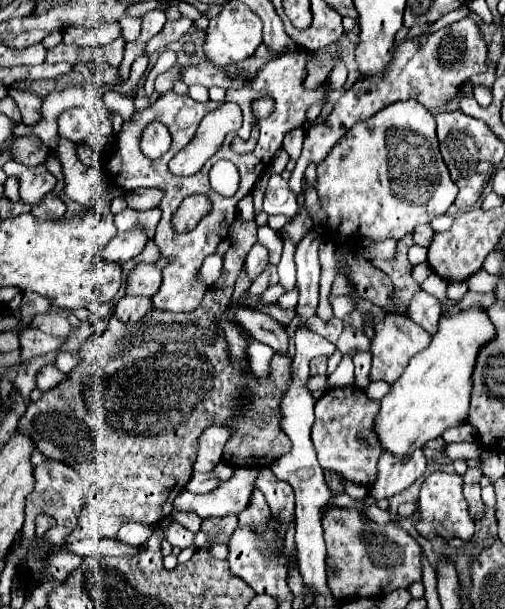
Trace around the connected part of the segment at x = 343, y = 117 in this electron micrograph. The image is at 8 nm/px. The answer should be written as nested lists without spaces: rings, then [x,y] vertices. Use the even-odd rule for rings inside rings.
[[[465,17],[453,25],[447,25],[431,35],[419,35],[411,37],[395,47],[395,59],[385,71],[385,75],[359,79],[353,87],[345,89],[339,101],[335,103],[331,115],[323,125],[313,125],[303,143],[303,153],[297,159],[297,167],[291,173],[289,187],[293,193],[301,193],[301,181],[305,173],[305,165],[309,161],[319,163],[325,159],[325,155],[331,151],[331,147],[347,133],[357,121],[371,119],[371,115],[379,113],[383,107],[405,101],[405,99],[417,99],[425,109],[437,111],[443,109],[449,101],[457,99],[457,89],[473,75],[487,73],[487,43],[483,39],[483,33],[479,25]]]

